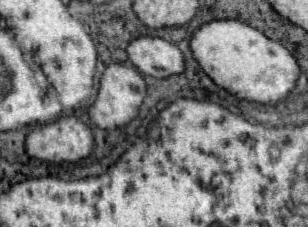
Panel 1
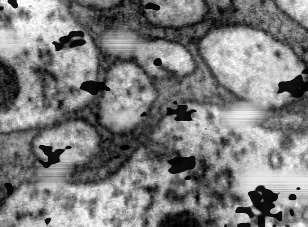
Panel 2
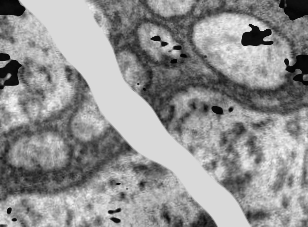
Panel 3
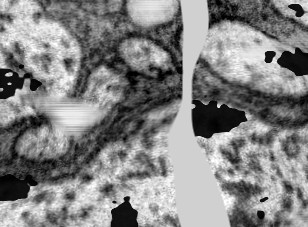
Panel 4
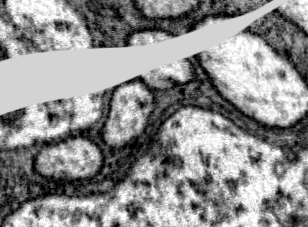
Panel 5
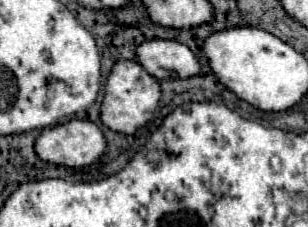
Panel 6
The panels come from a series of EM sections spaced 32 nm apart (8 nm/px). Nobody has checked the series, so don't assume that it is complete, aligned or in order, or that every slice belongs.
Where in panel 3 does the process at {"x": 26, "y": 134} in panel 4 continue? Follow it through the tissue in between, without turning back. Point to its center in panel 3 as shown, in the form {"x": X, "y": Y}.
{"x": 47, "y": 151}

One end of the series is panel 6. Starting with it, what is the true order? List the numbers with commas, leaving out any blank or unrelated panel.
6, 2, 5, 1, 4, 3

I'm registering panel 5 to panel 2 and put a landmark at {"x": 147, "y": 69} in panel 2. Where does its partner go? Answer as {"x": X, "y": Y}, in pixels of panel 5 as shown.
{"x": 152, "y": 82}

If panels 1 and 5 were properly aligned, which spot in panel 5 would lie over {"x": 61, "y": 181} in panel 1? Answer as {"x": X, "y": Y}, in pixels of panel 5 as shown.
{"x": 67, "y": 197}

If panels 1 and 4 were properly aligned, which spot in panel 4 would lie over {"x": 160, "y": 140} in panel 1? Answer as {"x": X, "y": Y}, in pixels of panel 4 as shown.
{"x": 133, "y": 142}

